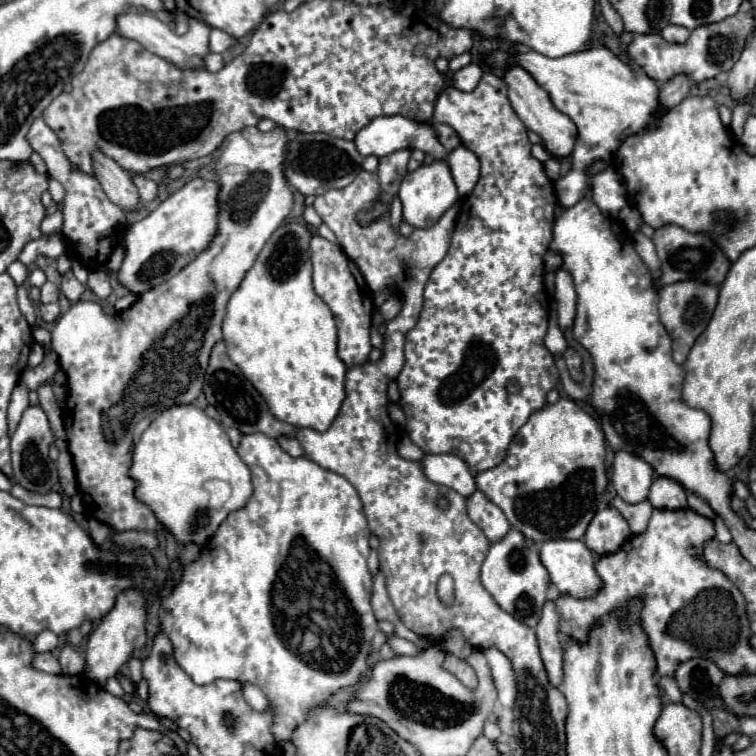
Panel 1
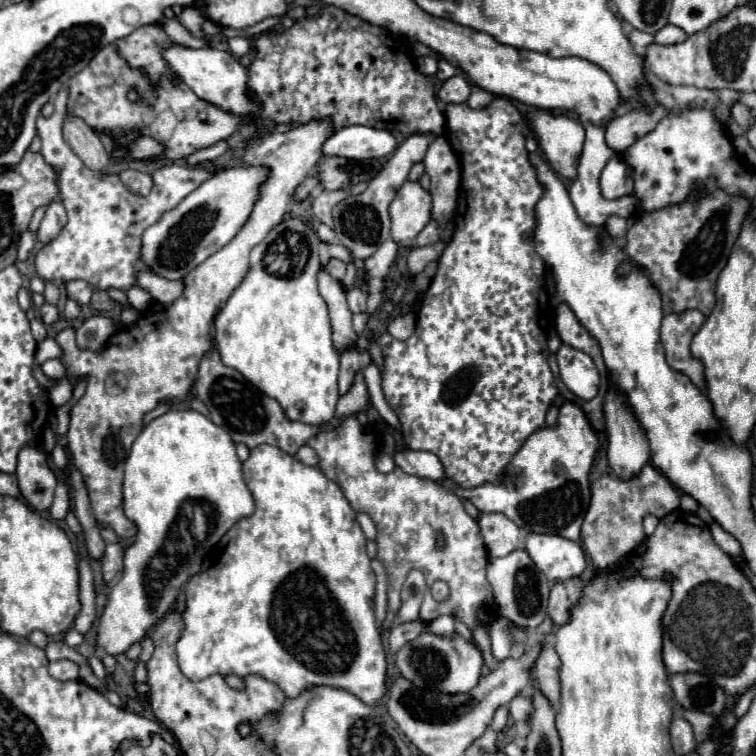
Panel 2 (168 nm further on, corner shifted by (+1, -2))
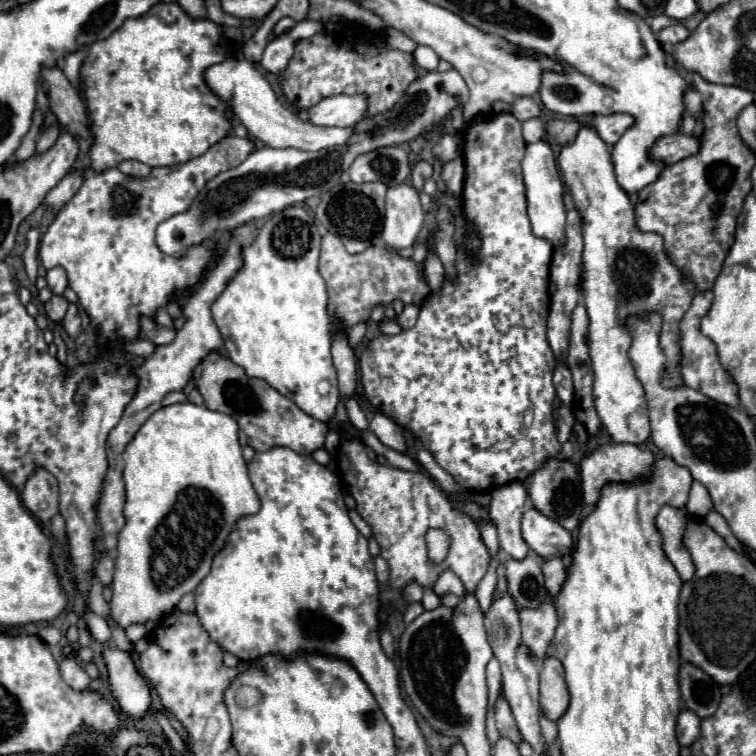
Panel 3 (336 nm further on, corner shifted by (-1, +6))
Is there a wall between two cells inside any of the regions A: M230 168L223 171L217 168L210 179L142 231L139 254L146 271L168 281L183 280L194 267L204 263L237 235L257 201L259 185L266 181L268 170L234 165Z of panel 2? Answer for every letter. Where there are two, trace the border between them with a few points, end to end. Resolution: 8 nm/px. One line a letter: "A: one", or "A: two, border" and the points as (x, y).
A: one

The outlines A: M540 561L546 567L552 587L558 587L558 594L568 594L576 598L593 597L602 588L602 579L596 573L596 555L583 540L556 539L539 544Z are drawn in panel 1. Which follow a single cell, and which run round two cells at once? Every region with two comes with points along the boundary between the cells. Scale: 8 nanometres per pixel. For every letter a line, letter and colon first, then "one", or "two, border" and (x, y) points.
A: one

